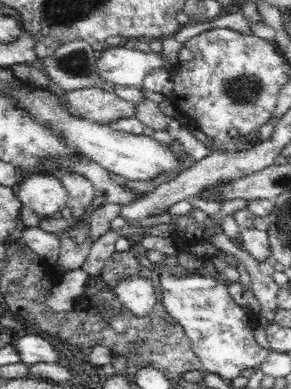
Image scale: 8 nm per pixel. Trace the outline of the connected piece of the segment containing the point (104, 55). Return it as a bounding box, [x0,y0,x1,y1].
[97,44,167,90]

